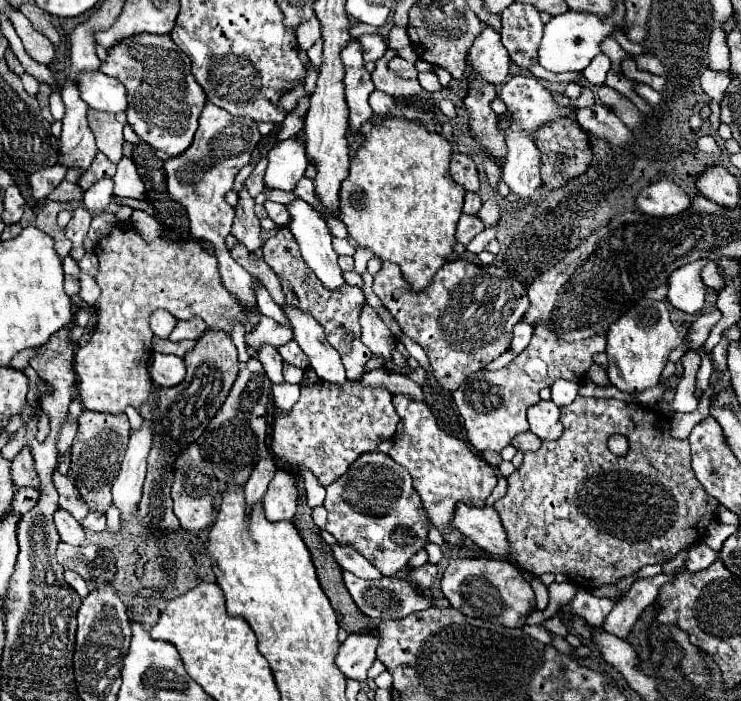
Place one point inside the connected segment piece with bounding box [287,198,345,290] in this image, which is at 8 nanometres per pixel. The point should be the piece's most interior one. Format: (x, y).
(312, 235)

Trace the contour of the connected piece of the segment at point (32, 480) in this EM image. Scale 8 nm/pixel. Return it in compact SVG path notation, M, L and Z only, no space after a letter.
M23 448L11 462L11 476L13 476L13 484L15 486L31 486L35 490L39 490L39 476L35 472L33 466L33 456L29 452L29 448Z

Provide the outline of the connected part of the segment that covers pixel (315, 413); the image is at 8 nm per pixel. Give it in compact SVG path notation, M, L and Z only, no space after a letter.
M351 380L345 384L315 382L301 390L301 398L291 412L275 418L273 452L283 462L307 466L319 478L321 486L329 486L353 460L365 452L377 450L381 438L391 438L397 422L399 416L385 388L373 388Z

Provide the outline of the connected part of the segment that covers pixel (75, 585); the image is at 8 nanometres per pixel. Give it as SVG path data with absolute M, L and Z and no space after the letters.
M65 570L65 580L67 580L67 584L69 584L81 598L85 598L85 596L89 594L87 582L85 582L77 572L69 572L69 570Z

